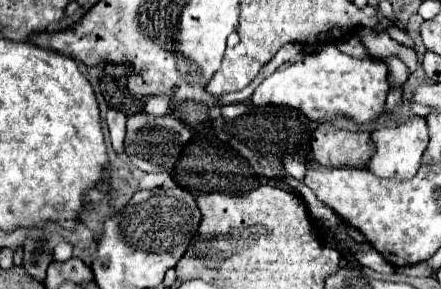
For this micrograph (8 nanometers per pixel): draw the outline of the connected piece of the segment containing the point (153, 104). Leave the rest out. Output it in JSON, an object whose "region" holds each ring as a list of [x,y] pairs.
{"region":[[[152,96],[152,98],[148,98],[144,112],[152,114],[152,116],[164,116],[168,112],[170,102],[172,102],[170,96]]]}

